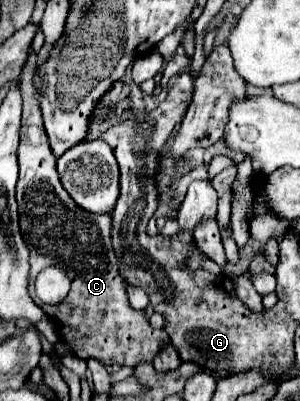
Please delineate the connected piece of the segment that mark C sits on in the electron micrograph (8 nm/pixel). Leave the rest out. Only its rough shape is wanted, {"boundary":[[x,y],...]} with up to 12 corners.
{"boundary":[[29,53],[19,75],[19,227],[29,293],[71,279],[39,307],[81,359],[135,367],[169,345],[133,311],[111,217],[63,189]]}

